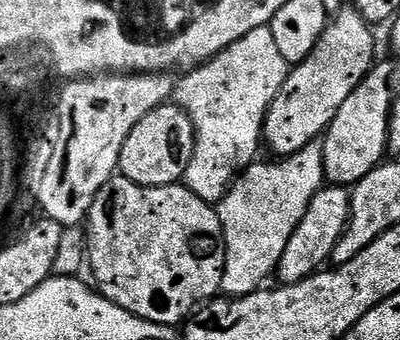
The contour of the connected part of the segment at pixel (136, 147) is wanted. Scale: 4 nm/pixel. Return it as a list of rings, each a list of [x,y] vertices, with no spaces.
[[[167,102],[152,110],[152,114],[140,118],[136,130],[128,134],[124,150],[120,150],[118,172],[140,186],[163,188],[169,184],[177,184],[185,177],[193,153],[194,127],[190,116],[177,104]]]

